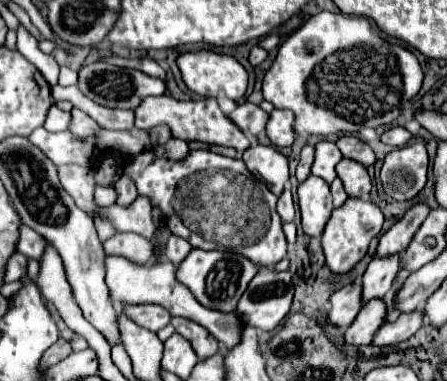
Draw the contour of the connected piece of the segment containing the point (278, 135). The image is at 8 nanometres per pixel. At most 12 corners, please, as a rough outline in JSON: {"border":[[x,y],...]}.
{"border":[[275,109],[267,137],[277,147],[291,147],[293,113]]}

